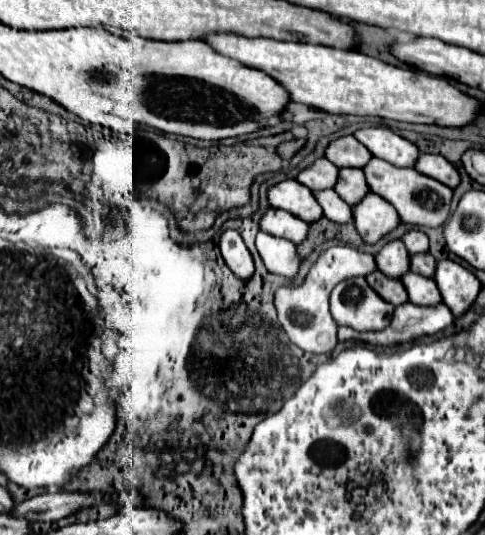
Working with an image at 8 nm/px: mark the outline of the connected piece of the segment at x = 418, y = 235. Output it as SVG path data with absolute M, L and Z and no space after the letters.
M409 230L403 234L403 244L407 246L409 254L419 254L419 252L427 252L429 250L429 240L421 230Z

